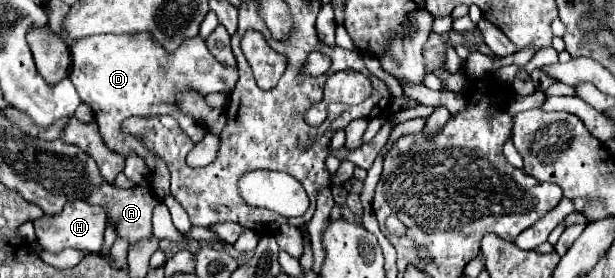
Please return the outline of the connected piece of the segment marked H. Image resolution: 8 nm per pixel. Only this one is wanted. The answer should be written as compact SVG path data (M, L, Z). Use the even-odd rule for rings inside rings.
M88 202L66 204L66 208L60 214L42 216L42 218L34 220L36 242L40 244L42 250L48 250L52 254L58 254L66 248L78 248L82 252L100 252L106 224L108 224L106 212L102 212L102 208L98 208L98 206L92 206Z

